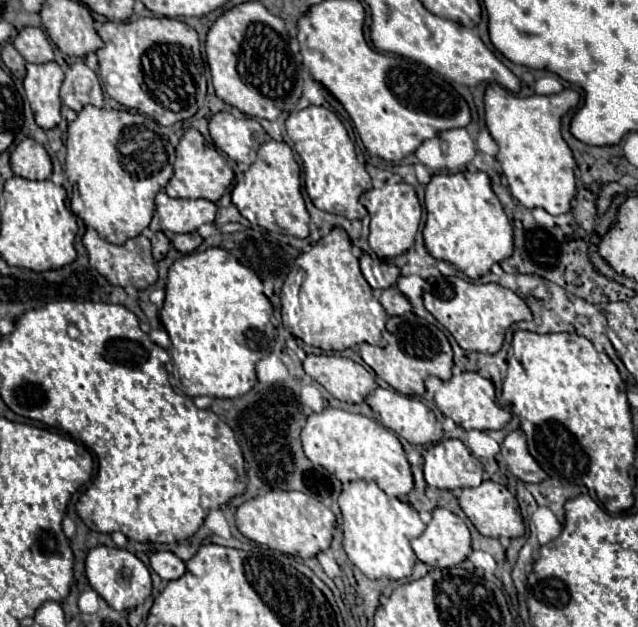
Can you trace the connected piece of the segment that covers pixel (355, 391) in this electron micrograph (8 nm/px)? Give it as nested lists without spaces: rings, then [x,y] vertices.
[[[307,354],[302,361],[303,370],[319,382],[323,398],[323,390],[335,396],[341,402],[363,402],[367,394],[377,388],[375,376],[365,370],[361,364],[343,358],[343,356],[327,356],[327,354]]]

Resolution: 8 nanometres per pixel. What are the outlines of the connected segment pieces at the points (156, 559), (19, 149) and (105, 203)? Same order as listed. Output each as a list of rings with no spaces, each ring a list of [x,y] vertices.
[[[155,552],[151,556],[151,568],[165,580],[177,580],[185,574],[185,562],[179,560],[173,552]]]
[[[31,138],[21,140],[11,152],[11,170],[27,180],[47,180],[51,176],[51,158],[41,144]]]
[[[85,106],[69,124],[65,142],[65,174],[73,184],[73,190],[77,186],[77,190],[73,192],[75,196],[71,196],[71,210],[111,244],[123,244],[125,240],[139,236],[149,226],[155,210],[155,194],[165,188],[165,184],[173,176],[173,148],[169,144],[165,146],[165,140],[163,136],[159,136],[157,128],[159,124],[145,114],[95,106]]]

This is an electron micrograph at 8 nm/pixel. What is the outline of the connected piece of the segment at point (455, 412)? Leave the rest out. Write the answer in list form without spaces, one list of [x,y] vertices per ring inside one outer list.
[[[459,372],[447,381],[431,376],[425,381],[425,388],[435,390],[435,406],[465,430],[501,430],[511,420],[511,412],[503,410],[495,402],[493,382],[477,372]]]

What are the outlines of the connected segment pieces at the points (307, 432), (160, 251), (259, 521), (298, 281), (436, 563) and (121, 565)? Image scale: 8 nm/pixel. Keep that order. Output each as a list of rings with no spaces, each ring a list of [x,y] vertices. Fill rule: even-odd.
[[[325,408],[321,414],[311,414],[301,434],[305,456],[313,464],[321,464],[335,474],[341,482],[373,480],[377,486],[393,498],[407,496],[413,490],[411,466],[405,458],[399,438],[383,424],[365,418],[363,414],[351,414],[345,410]]]
[[[159,230],[159,232],[155,232],[155,234],[149,234],[149,240],[151,240],[151,244],[153,244],[153,258],[155,258],[155,260],[163,260],[165,254],[169,252],[169,248],[171,248],[169,238]]]
[[[271,490],[263,496],[255,496],[243,502],[235,512],[235,524],[245,538],[257,544],[265,544],[283,554],[301,556],[305,560],[329,548],[335,528],[335,514],[319,500],[303,492]]]
[[[333,228],[309,252],[297,256],[283,284],[281,302],[285,330],[323,352],[345,350],[361,342],[385,346],[381,332],[387,322],[387,312],[363,278],[359,260],[353,256],[351,240],[343,228]]]
[[[435,508],[427,530],[411,540],[417,558],[433,568],[451,568],[461,564],[471,552],[471,534],[467,524],[447,508]]]
[[[95,546],[85,560],[85,574],[89,584],[99,592],[99,596],[115,610],[129,610],[137,604],[143,604],[145,598],[151,594],[151,574],[147,566],[129,550],[125,548],[109,548],[109,546]]]

